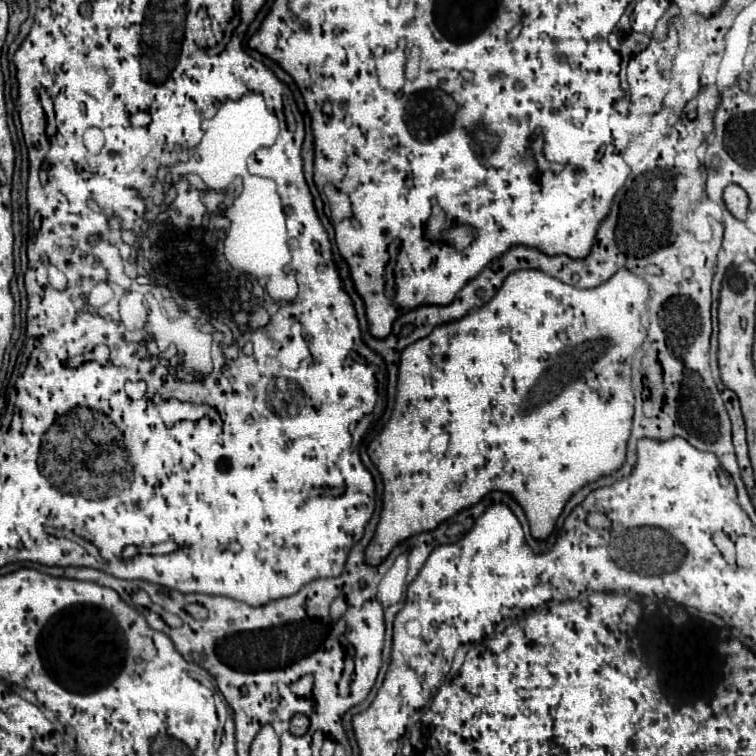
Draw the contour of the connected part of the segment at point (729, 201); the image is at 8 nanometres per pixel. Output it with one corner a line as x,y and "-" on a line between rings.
729,184
723,192
723,200
727,210
737,218
737,220
745,220
747,212
749,212
749,200
743,188
739,188
737,184

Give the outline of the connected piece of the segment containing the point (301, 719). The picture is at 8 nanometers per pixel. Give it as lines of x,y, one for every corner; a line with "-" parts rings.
295,714
293,718
291,718
291,732
293,734
305,734
307,732
307,728
309,728
309,718
305,716
305,714

